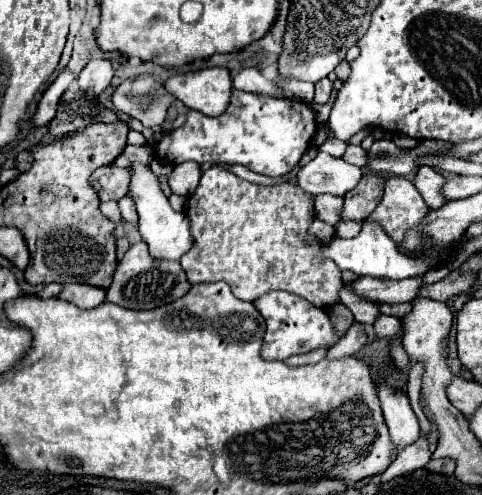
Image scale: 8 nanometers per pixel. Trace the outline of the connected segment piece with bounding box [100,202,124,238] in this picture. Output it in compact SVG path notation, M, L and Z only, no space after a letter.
M102 202L102 204L100 204L100 210L102 210L102 214L104 214L108 220L116 222L116 238L122 238L122 236L124 236L124 230L122 230L122 216L120 216L118 204L116 204L116 202Z

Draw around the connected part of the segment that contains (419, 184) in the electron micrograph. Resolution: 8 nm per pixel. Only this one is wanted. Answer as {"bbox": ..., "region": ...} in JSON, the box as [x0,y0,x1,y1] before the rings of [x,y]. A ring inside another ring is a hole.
{"bbox":[412,166,446,210],"region":[[[420,166],[416,170],[416,176],[412,180],[412,184],[416,186],[416,190],[424,196],[424,202],[428,204],[428,208],[436,210],[440,208],[446,200],[442,198],[442,186],[444,186],[444,178],[434,172],[434,168],[430,166]]]}

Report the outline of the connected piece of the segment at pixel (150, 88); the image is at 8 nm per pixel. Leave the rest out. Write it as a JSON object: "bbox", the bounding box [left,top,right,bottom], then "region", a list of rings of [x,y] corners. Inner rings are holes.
{"bbox":[112,76,176,126],"region":[[[138,76],[124,80],[112,94],[112,104],[128,118],[140,120],[144,126],[160,126],[166,120],[168,108],[176,102],[154,76]]]}

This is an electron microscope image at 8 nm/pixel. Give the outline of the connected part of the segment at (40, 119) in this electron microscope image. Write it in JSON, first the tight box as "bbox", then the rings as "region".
{"bbox":[30,70,76,126],"region":[[[64,70],[64,72],[58,74],[58,78],[54,82],[50,82],[50,86],[44,90],[44,94],[42,94],[42,98],[38,102],[38,108],[36,108],[34,116],[30,118],[30,122],[34,126],[46,126],[54,118],[58,100],[68,90],[68,86],[74,82],[74,78],[76,78],[76,74]]]}

